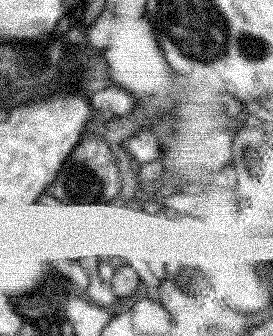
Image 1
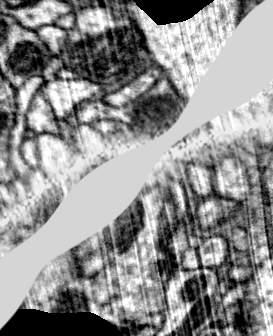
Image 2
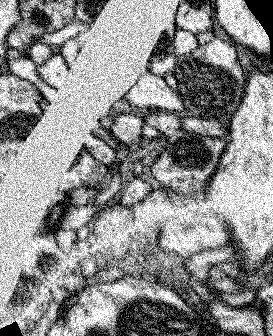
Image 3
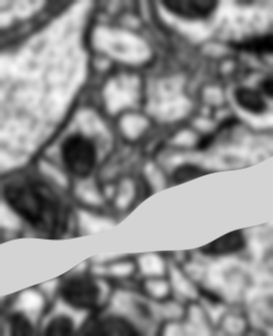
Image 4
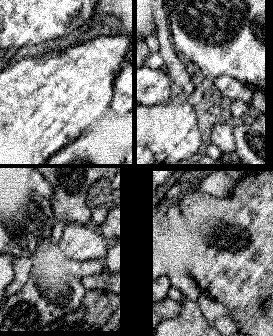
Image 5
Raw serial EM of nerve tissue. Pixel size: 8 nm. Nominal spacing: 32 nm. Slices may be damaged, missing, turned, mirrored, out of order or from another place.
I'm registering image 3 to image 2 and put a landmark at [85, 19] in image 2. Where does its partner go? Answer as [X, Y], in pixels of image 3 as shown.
[216, 46]

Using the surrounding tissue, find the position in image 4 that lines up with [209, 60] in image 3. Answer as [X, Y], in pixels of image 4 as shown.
[18, 216]

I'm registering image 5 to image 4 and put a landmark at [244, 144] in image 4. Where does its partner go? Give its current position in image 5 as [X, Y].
[270, 198]

